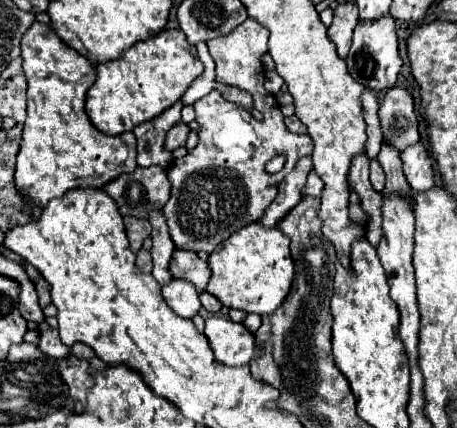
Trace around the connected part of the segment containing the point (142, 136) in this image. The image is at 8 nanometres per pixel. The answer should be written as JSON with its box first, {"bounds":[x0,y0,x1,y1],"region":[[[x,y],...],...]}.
{"bounds":[134,102,182,168],"region":[[[182,102],[174,104],[158,120],[150,120],[150,124],[140,124],[134,128],[136,144],[138,144],[138,166],[162,166],[168,168],[172,162],[172,152],[164,148],[164,138],[166,132],[174,126],[174,122],[182,120],[180,118]]]}

